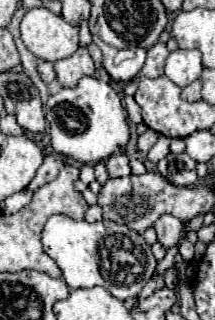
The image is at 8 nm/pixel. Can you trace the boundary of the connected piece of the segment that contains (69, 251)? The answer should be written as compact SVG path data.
M53 214L43 226L43 248L57 262L69 288L103 286L115 298L129 300L153 276L157 260L151 246L139 232L113 220L73 220L65 214Z

